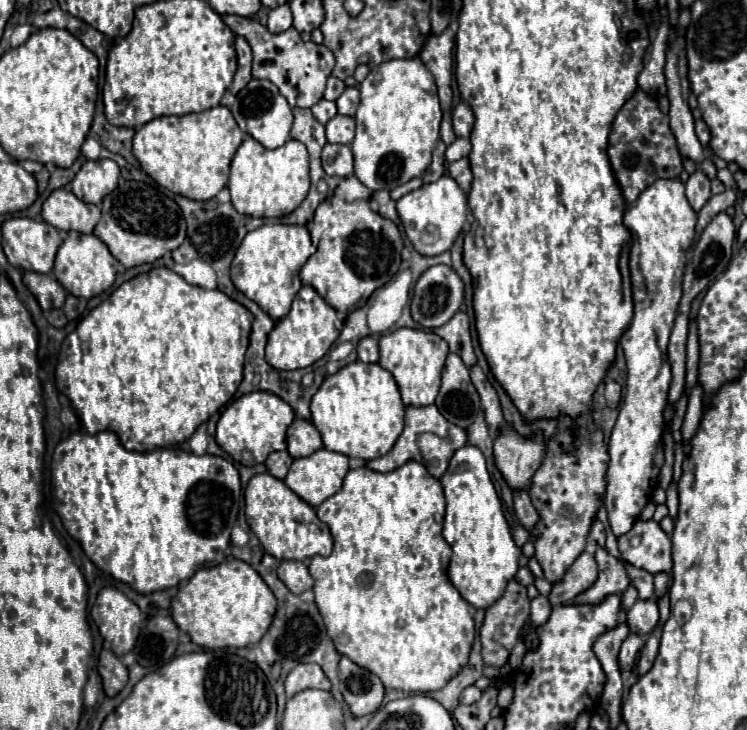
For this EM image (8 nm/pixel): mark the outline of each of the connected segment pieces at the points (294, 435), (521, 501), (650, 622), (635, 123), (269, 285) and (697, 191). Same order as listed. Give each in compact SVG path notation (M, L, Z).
M294 419L294 423L286 433L286 443L288 443L288 453L294 459L308 457L318 449L322 449L322 439L318 429L310 421L302 421L302 419Z
M524 491L514 493L514 509L516 509L516 517L518 517L520 525L530 533L530 541L534 541L536 537L532 535L532 529L536 527L540 517L538 517L534 505L530 503L530 495L524 493Z
M638 599L632 605L632 609L628 611L626 623L634 633L638 633L642 637L648 637L654 631L654 627L658 625L658 619L660 619L660 615L658 615L656 599L648 599L648 601Z
M638 89L620 109L620 113L614 119L612 133L610 133L610 145L608 145L608 157L612 171L616 175L616 181L622 189L626 207L634 205L636 197L652 185L656 179L676 179L682 173L682 157L676 149L676 139L670 129L668 115L660 111L654 97Z
M262 225L250 231L242 245L238 247L230 277L236 289L240 289L248 299L256 301L264 313L268 313L274 321L286 317L290 311L294 295L300 291L300 269L308 261L310 255L316 253L316 247L310 241L310 233L302 225Z
M696 169L686 181L686 197L694 211L700 211L702 205L710 199L710 179L702 169Z

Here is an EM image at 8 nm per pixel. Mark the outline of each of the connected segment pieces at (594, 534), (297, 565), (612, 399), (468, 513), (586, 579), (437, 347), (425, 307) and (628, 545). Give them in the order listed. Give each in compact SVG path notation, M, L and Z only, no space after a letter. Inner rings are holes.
M598 519L592 521L592 527L590 527L588 537L594 539L598 545L604 545L604 539L606 539L606 535L604 535L604 525L602 525Z
M282 561L278 567L280 581L294 593L300 595L306 589L312 589L314 579L308 573L308 567L302 561Z
M606 381L606 403L610 409L616 409L620 403L620 385L616 381Z
M474 445L460 447L450 459L448 471L440 477L440 483L446 499L442 535L452 547L458 565L458 569L448 569L448 577L470 605L476 609L486 609L502 597L506 583L514 579L518 571L520 549L516 547L510 527L504 519L502 503L488 475L482 451Z
M588 551L580 553L576 561L566 569L562 579L552 585L552 591L548 595L550 605L556 607L568 603L572 597L586 591L596 581L596 577L598 577L598 567L594 557Z
M396 329L380 337L380 365L392 373L398 383L406 407L432 405L440 389L440 373L448 357L448 345L432 331L422 329Z
M434 265L414 285L412 319L424 329L442 327L460 309L464 285L456 271L446 265Z
M652 519L644 521L642 527L634 527L624 537L620 537L618 547L622 559L638 569L644 569L648 573L670 573L672 569L670 537Z

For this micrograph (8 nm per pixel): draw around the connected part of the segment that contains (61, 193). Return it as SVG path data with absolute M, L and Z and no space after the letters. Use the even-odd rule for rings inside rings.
M56 189L44 201L42 217L60 231L92 233L100 219L100 207L80 201L70 189Z

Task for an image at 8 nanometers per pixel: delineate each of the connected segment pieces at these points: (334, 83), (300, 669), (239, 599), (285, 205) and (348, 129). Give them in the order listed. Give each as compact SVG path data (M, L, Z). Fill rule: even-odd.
M330 77L330 79L328 79L328 85L326 85L326 91L324 91L324 99L336 101L336 99L344 93L344 89L346 89L344 81L340 81L340 79L336 79L336 77Z
M300 663L300 665L296 665L296 669L290 671L290 675L286 677L286 697L290 699L290 697L294 697L296 693L300 693L304 689L330 691L330 681L322 673L320 665Z
M228 559L228 561L222 561L222 565L198 569L172 599L170 613L178 629L188 633L190 639L204 649L248 647L248 645L256 645L268 631L276 613L276 597L270 591L270 587L264 583L264 579L248 563L238 559Z
M246 137L232 159L232 171L228 179L232 205L240 215L258 219L290 215L306 197L310 189L308 177L308 151L304 143L288 139L278 149L264 149L256 139Z
M336 115L332 121L326 123L326 137L328 137L328 143L350 145L354 139L354 119Z

